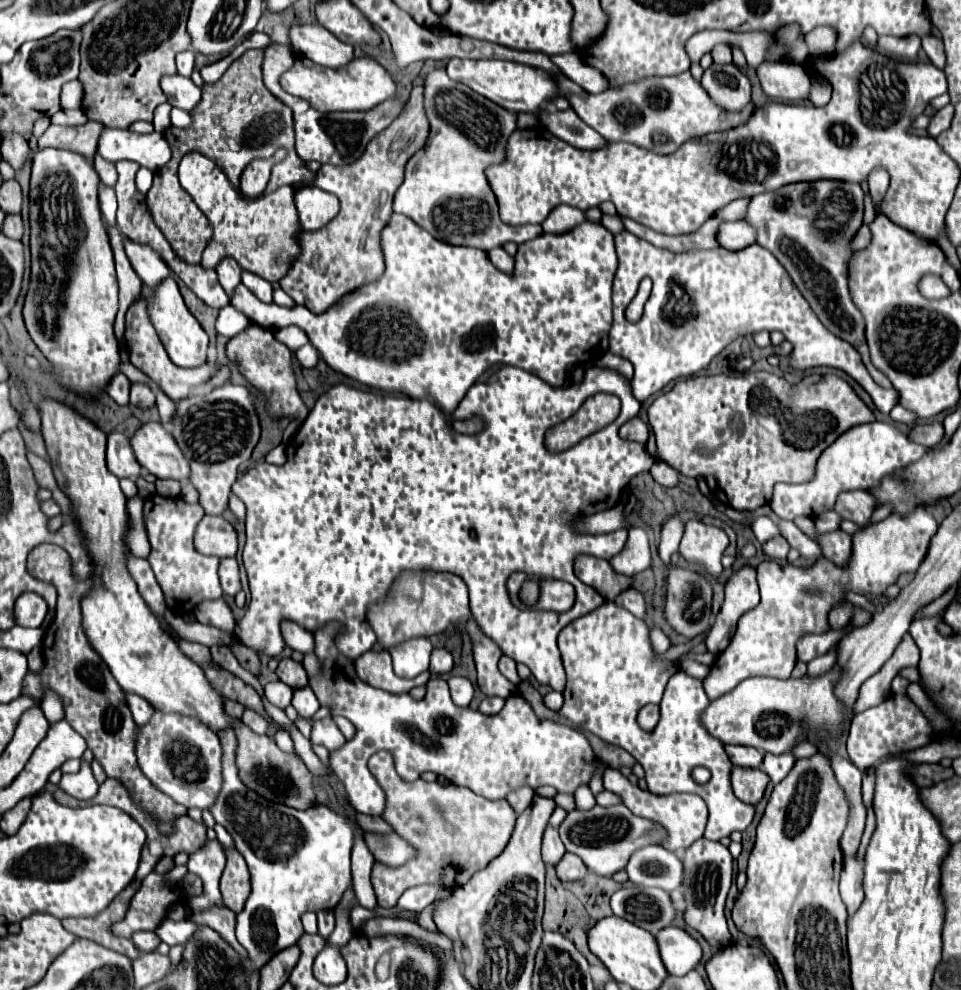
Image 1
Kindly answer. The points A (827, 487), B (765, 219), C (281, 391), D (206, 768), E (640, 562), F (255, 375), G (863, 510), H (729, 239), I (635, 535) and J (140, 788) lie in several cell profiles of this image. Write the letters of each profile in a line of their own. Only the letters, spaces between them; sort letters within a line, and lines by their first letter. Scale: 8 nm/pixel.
A
B
C F
D
E I
G
H
J

